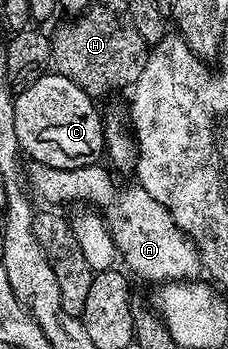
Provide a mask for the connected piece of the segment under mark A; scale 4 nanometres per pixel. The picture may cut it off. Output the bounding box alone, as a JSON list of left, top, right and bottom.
[27,162,203,282]

